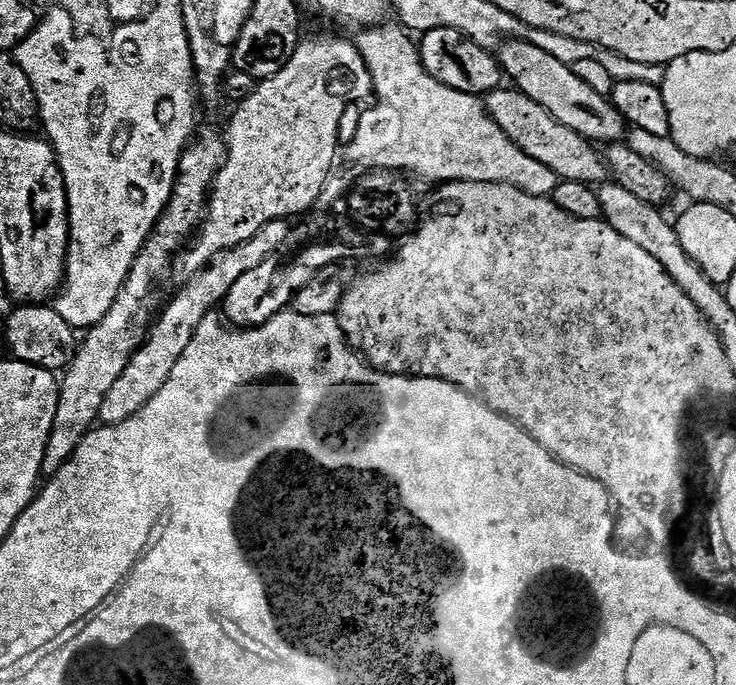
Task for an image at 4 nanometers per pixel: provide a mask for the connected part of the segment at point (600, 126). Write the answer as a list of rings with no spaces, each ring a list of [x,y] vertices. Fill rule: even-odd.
[[[525,40],[504,41],[498,49],[498,59],[503,75],[513,80],[509,81],[516,91],[546,106],[546,110],[550,110],[562,126],[570,126],[570,130],[604,146],[625,139],[626,121],[623,114],[612,105],[609,97],[598,94],[598,90],[590,90],[590,86],[574,74],[571,64],[558,62],[554,54],[546,54],[546,50],[538,50],[538,46],[530,46],[530,42]]]

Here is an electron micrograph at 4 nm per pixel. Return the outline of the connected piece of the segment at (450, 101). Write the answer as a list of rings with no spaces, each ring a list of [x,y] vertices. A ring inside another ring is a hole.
[[[385,22],[375,28],[357,31],[354,43],[366,62],[366,70],[370,70],[376,100],[373,108],[361,114],[356,124],[356,137],[348,144],[348,164],[356,174],[374,168],[391,168],[393,172],[421,176],[424,180],[435,182],[498,182],[514,186],[526,194],[551,197],[561,182],[554,170],[550,170],[550,166],[542,166],[542,162],[530,158],[526,150],[514,146],[514,142],[506,138],[502,126],[494,122],[487,103],[481,97],[462,94],[462,90],[450,90],[450,86],[442,86],[442,82],[430,78],[420,60],[419,47],[399,23]]]

